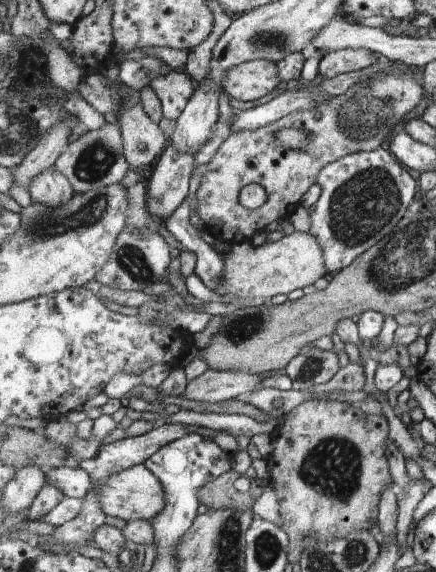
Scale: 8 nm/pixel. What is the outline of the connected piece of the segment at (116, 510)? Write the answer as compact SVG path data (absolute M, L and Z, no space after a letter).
M144 463L110 476L108 482L104 482L102 486L98 485L98 492L100 492L100 506L108 518L122 518L127 523L134 520L152 521L166 508L164 485Z

